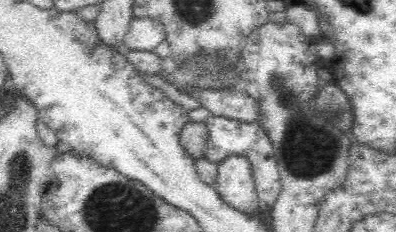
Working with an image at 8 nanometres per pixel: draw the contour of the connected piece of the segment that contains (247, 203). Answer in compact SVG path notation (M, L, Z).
M231 155L219 161L217 178L213 188L227 206L250 215L260 209L260 200L252 179L250 162L246 158Z

